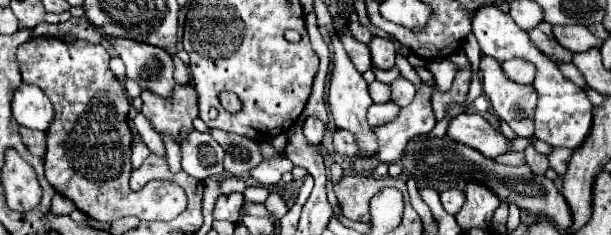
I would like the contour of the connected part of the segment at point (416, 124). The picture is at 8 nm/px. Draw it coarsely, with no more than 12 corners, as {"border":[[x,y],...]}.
{"border":[[422,82],[396,122],[376,128],[382,162],[396,162],[404,142],[436,126],[432,86]]}

